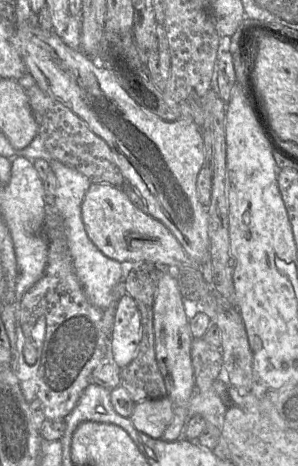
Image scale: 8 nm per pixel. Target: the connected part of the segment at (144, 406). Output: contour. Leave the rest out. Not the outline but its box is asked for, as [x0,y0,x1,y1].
[130,396,175,439]

